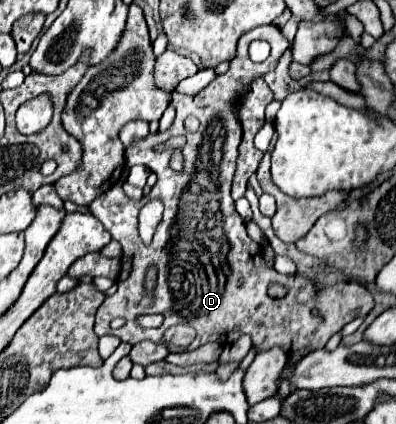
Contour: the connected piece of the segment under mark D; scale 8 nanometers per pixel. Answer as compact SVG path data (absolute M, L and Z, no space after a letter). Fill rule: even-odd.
M276 25L256 27L256 29L248 31L244 37L240 37L238 53L232 59L230 69L224 75L216 77L206 89L202 89L196 95L178 95L176 91L170 93L170 105L176 109L176 119L174 119L174 123L168 131L148 135L140 143L134 143L132 147L126 149L126 163L128 165L146 165L150 171L154 171L158 175L158 181L152 187L150 195L142 197L140 201L130 201L120 187L112 187L106 193L98 195L90 203L90 213L110 231L112 239L116 239L122 245L122 271L118 275L118 291L112 297L106 297L104 303L100 305L98 313L96 313L94 331L96 331L98 337L116 335L120 341L130 343L130 345L136 345L138 341L148 339L148 341L164 343L170 351L176 351L176 347L166 343L162 339L162 335L168 327L178 325L178 323L186 323L186 325L194 327L198 333L196 333L196 339L188 347L178 347L178 353L198 349L200 345L206 345L208 341L224 343L228 339L228 333L230 333L230 343L234 343L242 335L250 335L252 337L252 347L256 349L256 353L268 351L272 347L282 347L286 353L294 353L294 351L300 351L300 349L306 349L306 347L322 349L326 345L326 341L332 335L336 335L348 321L352 321L356 317L366 317L368 311L374 307L372 295L362 283L340 281L336 285L316 289L316 285L312 281L304 279L304 277L280 275L276 269L268 267L266 261L262 259L262 249L248 237L246 225L234 209L234 199L230 195L230 187L232 187L232 177L234 177L234 171L236 171L238 145L240 145L240 139L242 139L242 129L240 129L238 117L234 115L234 103L252 79L256 79L256 77L260 77L260 75L264 75L264 73L268 73L270 69L276 67L280 55L288 47L290 47L290 43L284 39L284 35L280 33L280 29ZM252 39L264 39L264 41L270 43L272 51L270 51L270 57L266 61L254 63L248 57L248 45L250 45ZM188 115L196 115L200 119L200 129L196 133L186 133L186 129L184 129L184 119ZM172 135L186 135L188 137L186 147L180 149L180 153L184 155L184 169L182 171L172 171L172 167L170 167L170 159L172 159L172 153L174 153L172 149L170 151L158 151L156 149L160 143L164 143ZM118 193L124 195L124 197L116 199ZM152 199L160 199L164 203L164 215L162 215L162 221L156 227L152 243L144 245L140 241L140 235L138 235L138 213ZM150 263L154 263L158 267L158 285L156 285L156 291L152 295L144 295L142 293L142 281L144 281L146 267ZM270 285L284 285L288 289L286 297L272 299L268 295ZM140 313L162 313L164 315L162 327L144 329L144 327L136 325L134 317L140 315ZM116 317L126 319L126 323L120 329L110 327L112 319L116 319Z

